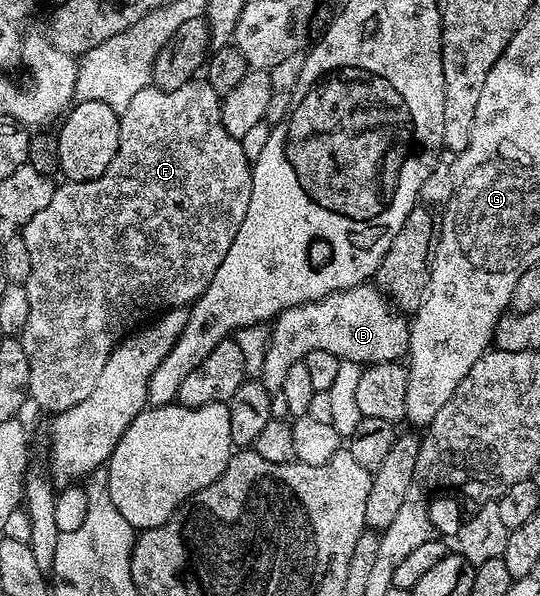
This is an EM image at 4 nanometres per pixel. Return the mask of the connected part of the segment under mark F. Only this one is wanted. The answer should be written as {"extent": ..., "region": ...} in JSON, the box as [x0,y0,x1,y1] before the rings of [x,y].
{"extent":[20,79,252,415],"region":[[[204,79],[189,81],[184,83],[184,87],[175,89],[147,87],[136,91],[128,107],[121,110],[118,130],[120,139],[116,155],[112,163],[108,163],[108,171],[91,181],[66,181],[59,184],[52,199],[48,199],[48,207],[44,207],[44,211],[36,211],[36,215],[32,215],[20,229],[24,247],[28,247],[28,255],[32,259],[32,271],[25,284],[28,291],[28,323],[20,334],[20,340],[24,351],[28,351],[33,404],[47,409],[50,415],[68,411],[92,395],[104,371],[104,363],[108,363],[112,351],[123,337],[137,330],[147,319],[163,311],[193,306],[198,297],[204,295],[212,283],[212,275],[220,271],[220,263],[224,263],[228,247],[232,247],[232,239],[236,239],[236,231],[240,231],[240,223],[244,223],[244,215],[248,215],[248,199],[252,199],[252,162],[244,155],[241,140],[224,131],[220,94]]]}

